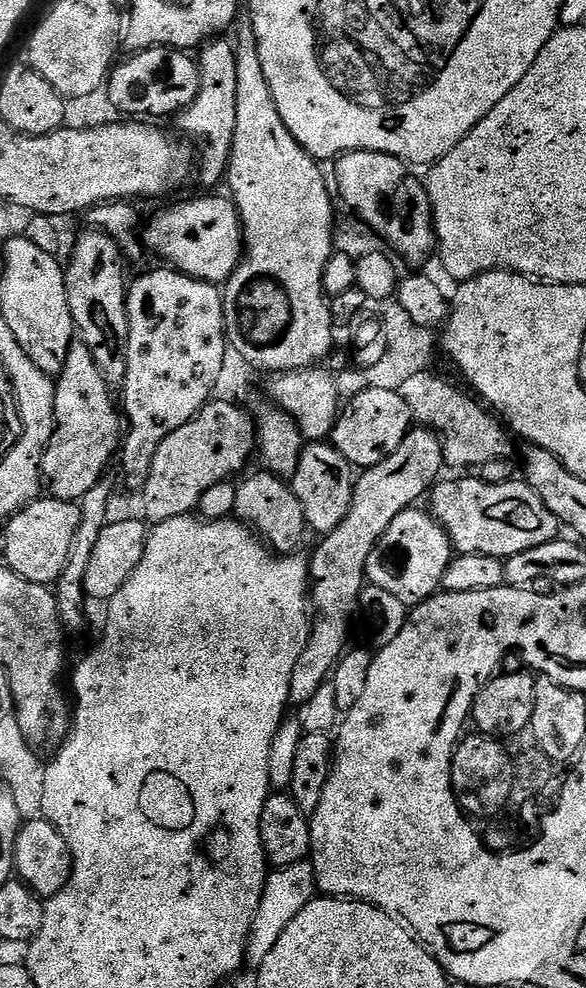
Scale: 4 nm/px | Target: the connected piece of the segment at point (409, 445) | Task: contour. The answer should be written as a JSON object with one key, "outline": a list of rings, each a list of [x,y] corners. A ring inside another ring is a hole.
{"outline":[[[423,426],[413,427],[406,434],[406,438],[402,438],[402,446],[398,446],[398,450],[394,450],[394,454],[390,454],[390,458],[386,458],[382,462],[378,462],[378,466],[373,468],[365,468],[355,477],[356,485],[354,486],[354,498],[350,502],[350,510],[346,514],[346,518],[342,518],[342,522],[334,529],[332,532],[327,533],[323,537],[324,540],[316,548],[316,553],[310,556],[308,560],[308,579],[310,581],[310,604],[314,609],[314,616],[316,616],[320,621],[313,623],[311,625],[308,641],[306,642],[306,650],[302,650],[302,658],[298,658],[298,663],[294,666],[294,674],[290,674],[290,694],[288,695],[289,705],[292,706],[302,706],[306,702],[310,702],[310,698],[314,698],[314,694],[318,694],[318,690],[322,690],[324,684],[329,683],[332,671],[336,669],[336,663],[340,660],[341,656],[344,655],[346,649],[349,647],[348,635],[352,632],[352,619],[355,621],[358,616],[358,609],[360,607],[360,591],[366,587],[366,577],[368,575],[368,559],[370,554],[374,550],[374,546],[378,546],[378,542],[382,538],[382,534],[386,534],[386,530],[390,526],[390,522],[394,522],[394,518],[398,518],[398,514],[402,514],[407,508],[419,505],[421,503],[420,499],[427,497],[431,493],[434,485],[441,479],[442,473],[440,471],[445,471],[446,465],[444,462],[444,451],[440,445],[440,438],[432,431],[431,428],[426,428]]]}

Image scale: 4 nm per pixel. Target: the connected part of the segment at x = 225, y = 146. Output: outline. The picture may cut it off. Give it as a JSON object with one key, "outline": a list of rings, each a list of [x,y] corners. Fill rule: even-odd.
{"outline":[[[217,38],[201,47],[198,52],[198,63],[200,66],[200,89],[198,98],[190,107],[184,109],[175,117],[174,123],[181,128],[189,141],[198,145],[198,180],[205,184],[205,189],[212,190],[216,183],[225,179],[228,170],[228,159],[232,153],[232,143],[234,142],[234,122],[238,118],[238,70],[236,69],[236,50],[231,43],[227,44],[227,39]]]}

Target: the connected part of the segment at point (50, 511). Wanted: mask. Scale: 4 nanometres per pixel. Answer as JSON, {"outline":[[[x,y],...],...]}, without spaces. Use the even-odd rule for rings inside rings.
{"outline":[[[37,498],[20,512],[7,517],[4,528],[3,563],[12,571],[35,584],[55,585],[70,558],[74,534],[78,534],[80,505],[71,500]]]}

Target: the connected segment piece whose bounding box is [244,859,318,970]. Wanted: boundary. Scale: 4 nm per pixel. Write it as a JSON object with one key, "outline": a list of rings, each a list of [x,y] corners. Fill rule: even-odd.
{"outline":[[[311,859],[294,862],[294,866],[269,871],[266,886],[262,890],[262,902],[258,902],[258,914],[254,914],[248,945],[244,951],[244,959],[249,969],[260,969],[262,962],[266,962],[270,950],[274,950],[278,938],[282,938],[282,930],[286,930],[286,926],[290,926],[290,922],[294,922],[298,914],[302,914],[302,910],[314,899],[317,892],[316,875]]]}

